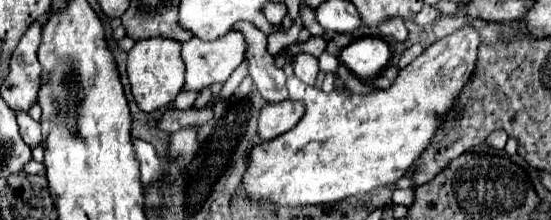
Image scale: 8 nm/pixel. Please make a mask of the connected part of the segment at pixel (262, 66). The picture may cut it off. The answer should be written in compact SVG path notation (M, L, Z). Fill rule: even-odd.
M238 21L232 29L240 31L246 39L248 73L254 79L260 95L268 103L280 103L288 99L286 75L282 69L274 67L274 57L266 51L266 35L248 21Z

